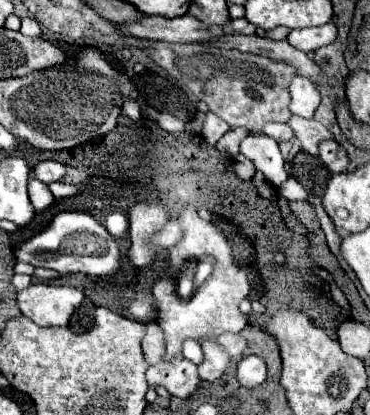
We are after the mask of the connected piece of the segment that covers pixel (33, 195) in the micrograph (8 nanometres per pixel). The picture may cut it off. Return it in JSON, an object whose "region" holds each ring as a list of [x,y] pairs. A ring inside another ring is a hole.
{"region":[[[29,178],[29,200],[33,204],[35,210],[45,210],[51,202],[53,202],[53,194],[49,192],[49,188],[39,182],[37,178]]]}

